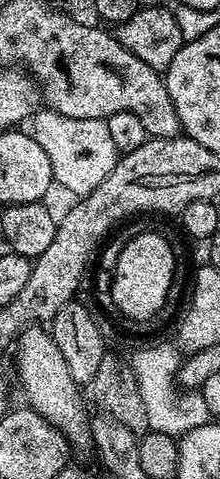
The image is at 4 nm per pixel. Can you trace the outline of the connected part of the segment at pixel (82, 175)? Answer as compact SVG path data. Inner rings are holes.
M41 109L32 120L30 134L50 158L53 181L76 195L76 198L88 196L109 176L120 157L107 121L66 119L58 110Z

